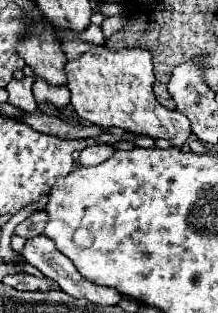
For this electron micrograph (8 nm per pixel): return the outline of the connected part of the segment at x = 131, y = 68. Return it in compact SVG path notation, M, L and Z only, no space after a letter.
M107 44L95 46L75 60L65 64L67 88L71 90L71 106L77 116L101 126L121 126L151 138L165 138L173 146L183 146L191 136L187 116L161 106L153 94L153 64L151 52L145 48L111 50Z

